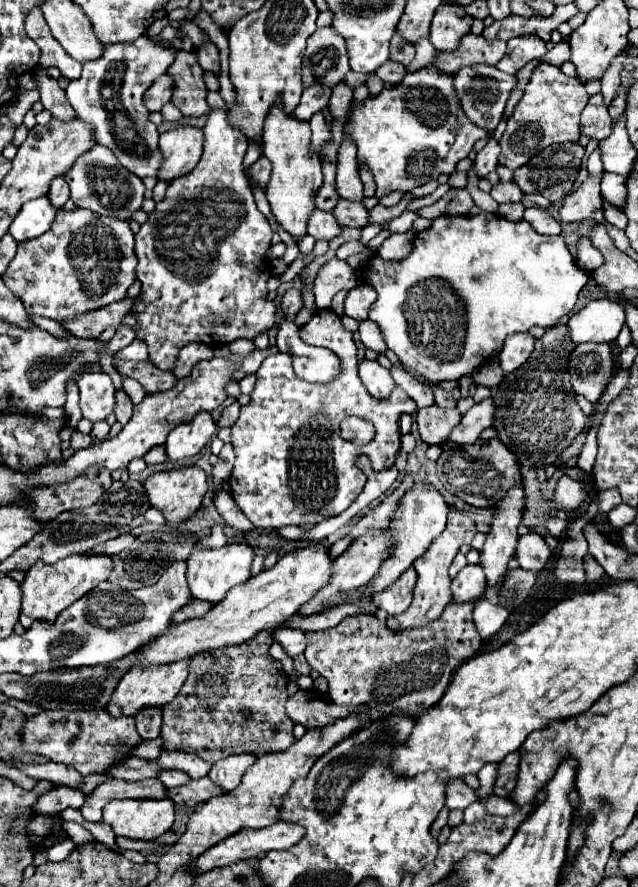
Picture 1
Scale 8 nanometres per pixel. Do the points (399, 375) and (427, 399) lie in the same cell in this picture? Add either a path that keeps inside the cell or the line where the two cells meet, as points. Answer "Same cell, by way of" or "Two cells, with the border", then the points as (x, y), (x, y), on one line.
Same cell, by way of (413, 390)

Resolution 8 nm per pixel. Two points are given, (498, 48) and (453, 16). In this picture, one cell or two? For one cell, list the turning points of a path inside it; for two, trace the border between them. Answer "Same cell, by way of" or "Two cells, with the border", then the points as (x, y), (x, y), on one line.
Two cells, with the border (438, 52), (451, 53), (452, 51), (456, 51), (456, 49), (460, 46), (461, 40), (463, 40), (463, 38), (468, 33), (471, 32)

